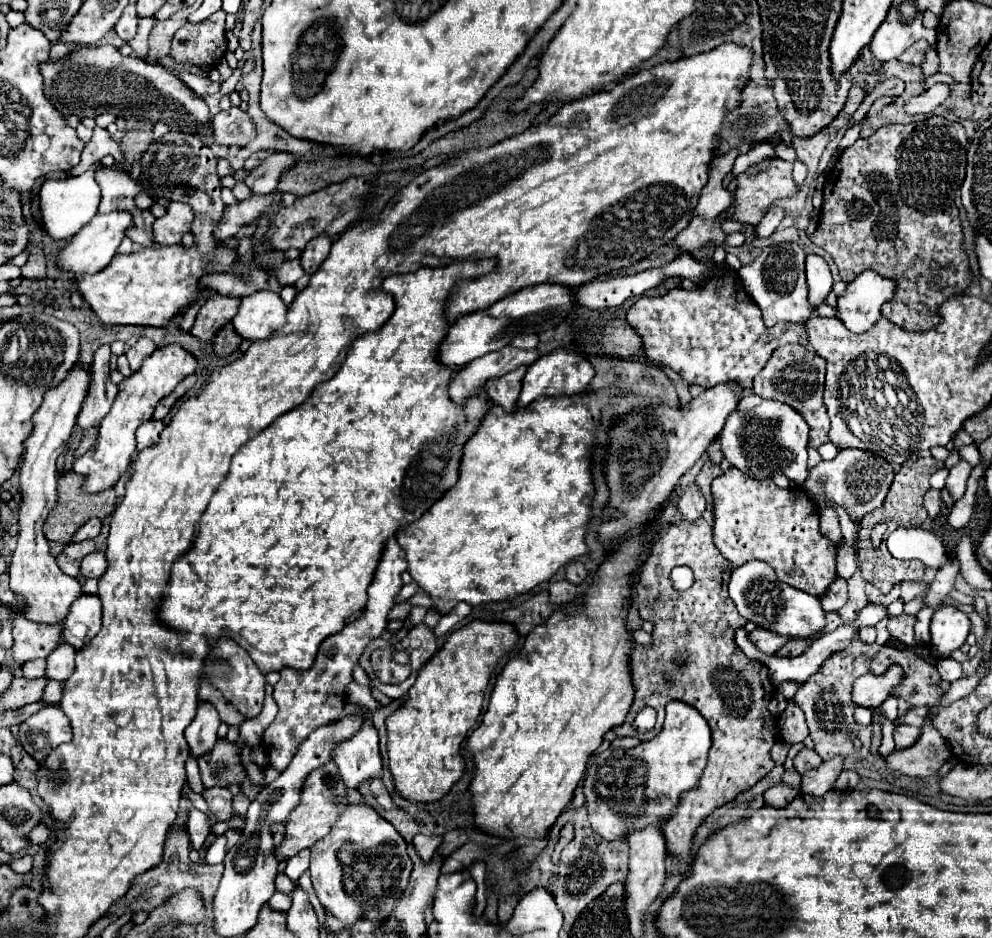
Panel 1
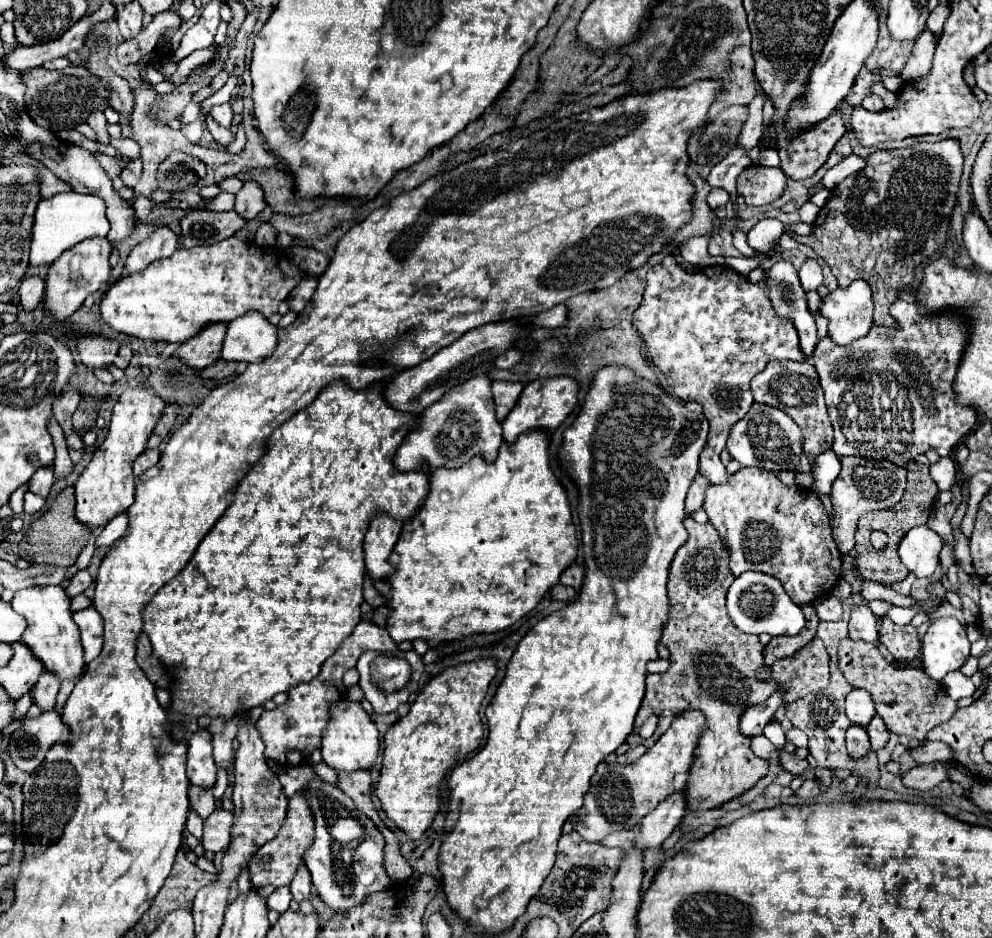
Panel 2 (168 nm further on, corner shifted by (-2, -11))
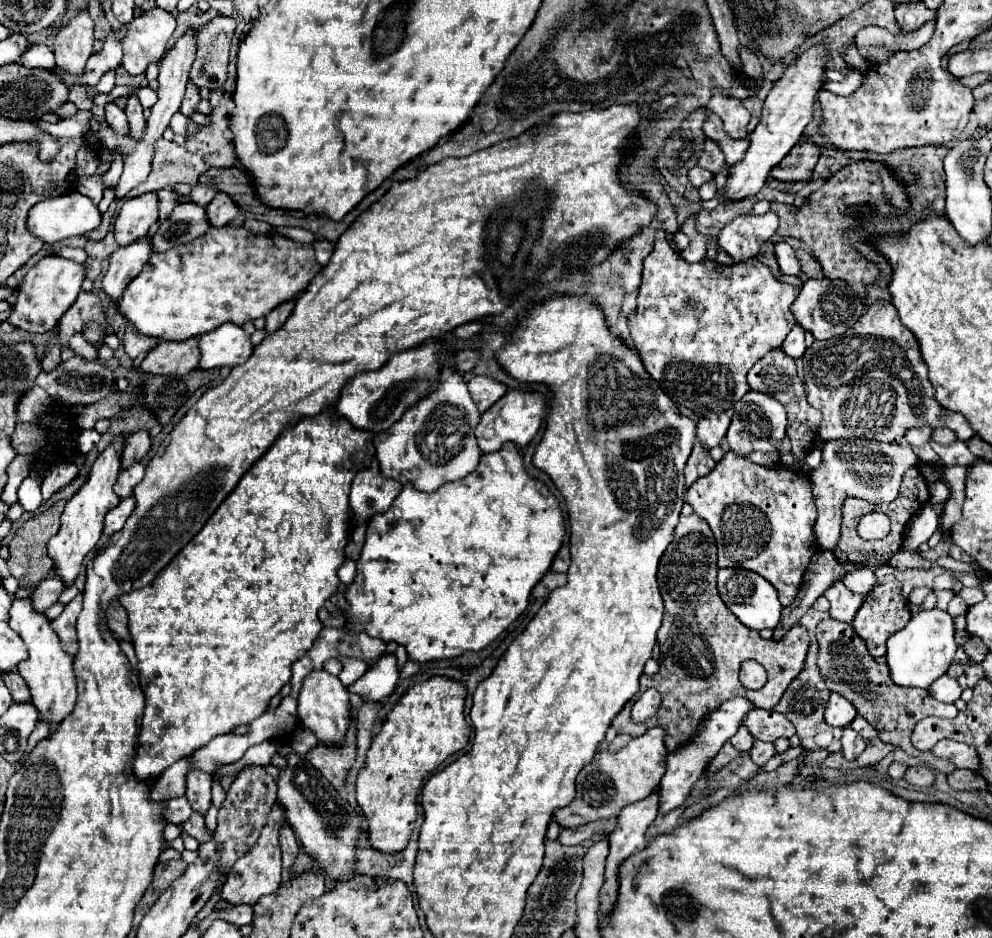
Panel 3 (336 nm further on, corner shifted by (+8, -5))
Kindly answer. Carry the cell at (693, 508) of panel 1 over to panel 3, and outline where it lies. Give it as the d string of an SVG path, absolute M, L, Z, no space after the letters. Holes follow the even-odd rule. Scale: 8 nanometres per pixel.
M695 445L691 457L689 457L687 465L685 465L685 471L683 471L685 485L691 487L701 475L707 475L713 467L715 467L715 461L711 459L709 451L703 445Z

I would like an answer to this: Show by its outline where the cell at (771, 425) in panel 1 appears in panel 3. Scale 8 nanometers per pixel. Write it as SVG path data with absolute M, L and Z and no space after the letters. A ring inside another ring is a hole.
M749 391L735 405L735 415L733 415L733 421L727 431L727 441L729 441L731 451L739 457L747 457L755 451L777 453L781 447L779 441L783 441L783 437L785 437L785 429L787 429L787 413L785 413L783 405L777 399L773 399L761 391Z

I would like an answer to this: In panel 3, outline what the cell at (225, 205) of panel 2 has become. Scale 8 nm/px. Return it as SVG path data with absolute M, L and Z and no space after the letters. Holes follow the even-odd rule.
M145 193L131 197L123 203L115 219L115 239L119 245L129 245L131 241L143 237L151 225L159 221L159 197L157 193Z

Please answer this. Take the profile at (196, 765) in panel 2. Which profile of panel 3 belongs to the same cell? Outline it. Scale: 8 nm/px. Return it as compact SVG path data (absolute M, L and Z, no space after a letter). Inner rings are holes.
M189 769L187 773L187 799L199 813L207 813L211 805L211 775L201 769Z

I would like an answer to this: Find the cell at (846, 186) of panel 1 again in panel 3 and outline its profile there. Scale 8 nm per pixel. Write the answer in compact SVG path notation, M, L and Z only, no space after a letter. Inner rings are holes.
M853 161L831 175L823 185L811 193L809 203L795 213L791 213L781 203L771 203L771 209L779 213L779 235L795 237L805 243L817 257L823 275L827 279L845 279L859 299L867 301L867 287L873 285L879 277L879 269L873 261L865 259L855 247L843 241L845 233L865 231L865 225L877 221L891 223L911 211L911 197L907 187L895 177L895 173L881 161Z

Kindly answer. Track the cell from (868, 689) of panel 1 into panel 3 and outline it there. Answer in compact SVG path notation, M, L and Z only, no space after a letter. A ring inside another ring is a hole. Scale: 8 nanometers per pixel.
M831 693L825 707L825 721L829 721L829 725L833 727L847 727L855 717L857 717L855 705L849 699Z

